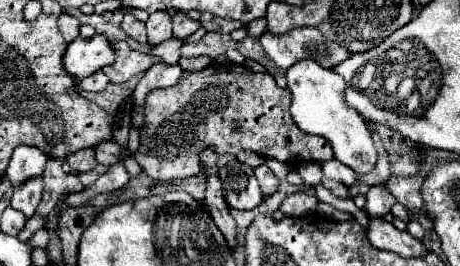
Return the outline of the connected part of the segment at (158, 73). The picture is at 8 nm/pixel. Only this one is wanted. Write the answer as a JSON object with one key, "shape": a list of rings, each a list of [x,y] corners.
{"shape":[[[165,62],[155,64],[155,66],[151,66],[151,68],[145,72],[145,76],[139,80],[137,88],[135,88],[133,94],[131,94],[131,98],[135,100],[135,102],[133,102],[133,108],[135,108],[135,110],[131,112],[131,116],[133,116],[131,120],[133,120],[133,124],[137,126],[137,130],[141,130],[143,120],[145,120],[143,104],[145,104],[145,96],[147,96],[147,92],[153,90],[153,88],[175,86],[175,84],[179,82],[179,74],[181,74],[179,64],[169,66],[169,64],[165,64]]]}

